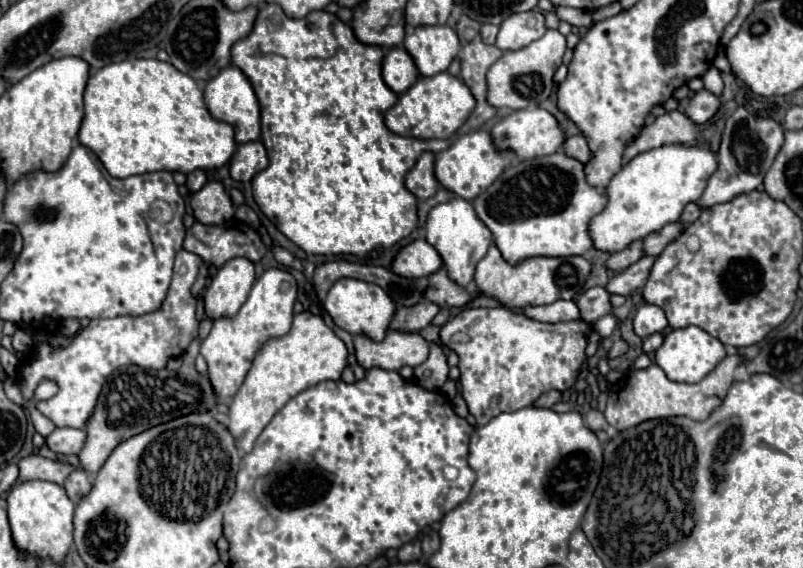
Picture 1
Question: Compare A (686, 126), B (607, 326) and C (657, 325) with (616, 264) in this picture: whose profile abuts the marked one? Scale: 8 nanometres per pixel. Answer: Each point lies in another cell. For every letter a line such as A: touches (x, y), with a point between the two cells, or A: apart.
A: apart
B: apart
C: apart

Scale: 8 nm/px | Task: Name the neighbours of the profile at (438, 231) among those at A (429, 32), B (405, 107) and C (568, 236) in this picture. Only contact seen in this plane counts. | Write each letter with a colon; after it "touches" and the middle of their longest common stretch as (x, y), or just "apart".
A: apart
B: apart
C: touches (482, 221)

